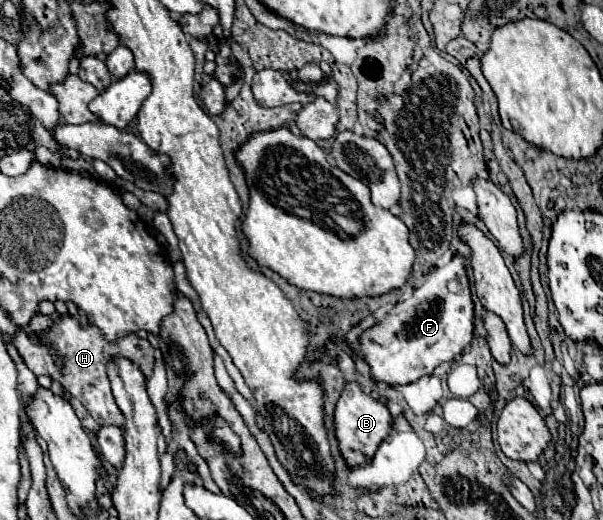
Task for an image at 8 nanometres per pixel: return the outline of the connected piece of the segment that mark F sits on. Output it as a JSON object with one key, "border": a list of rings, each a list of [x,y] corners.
{"border":[[[456,254],[450,264],[432,270],[426,276],[426,282],[402,302],[402,306],[396,306],[386,320],[376,322],[368,330],[364,330],[354,342],[352,352],[354,356],[364,356],[366,362],[372,368],[372,378],[376,382],[386,382],[390,386],[402,386],[416,382],[422,376],[430,376],[432,370],[444,362],[454,362],[456,356],[462,354],[462,350],[472,342],[474,336],[474,302],[470,296],[470,282],[466,274],[466,262],[464,256]]]}

